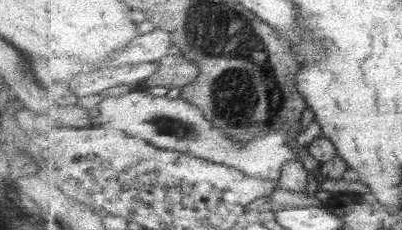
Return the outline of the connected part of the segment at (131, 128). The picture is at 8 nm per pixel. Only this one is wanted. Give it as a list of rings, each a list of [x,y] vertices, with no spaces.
[[[147,91],[103,96],[97,107],[99,115],[91,122],[91,126],[94,128],[120,130],[129,136],[146,140],[154,147],[196,155],[200,159],[206,159],[212,163],[224,163],[237,168],[244,175],[254,175],[254,177],[270,179],[270,181],[278,181],[281,178],[284,165],[298,159],[300,151],[304,147],[308,148],[314,139],[323,135],[322,126],[310,116],[301,133],[298,133],[296,146],[288,144],[288,130],[286,128],[270,132],[264,138],[240,142],[240,140],[232,139],[232,136],[223,131],[218,131],[214,127],[214,123],[204,115],[198,106],[184,100],[184,98],[169,99],[166,96],[155,96]]]

